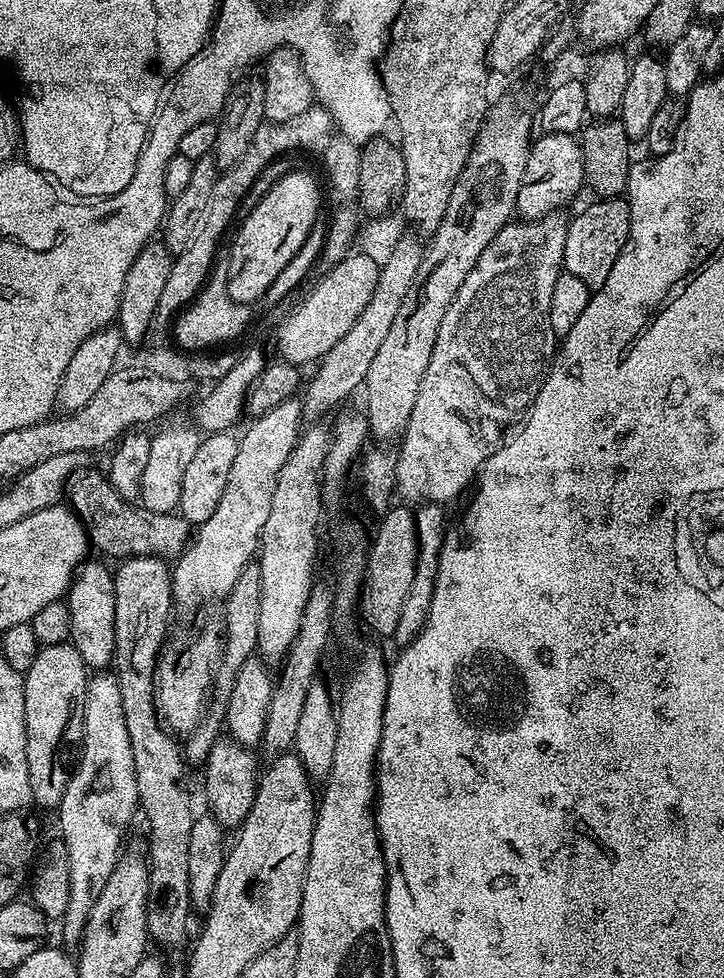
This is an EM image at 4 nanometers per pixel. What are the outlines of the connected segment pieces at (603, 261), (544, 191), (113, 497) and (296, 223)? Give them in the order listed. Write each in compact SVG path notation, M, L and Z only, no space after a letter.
M596 198L591 202L593 204L586 205L576 217L568 220L563 271L574 274L574 278L595 290L606 282L614 258L618 258L630 234L630 206L624 198Z
M540 134L531 141L524 171L524 185L518 190L516 212L526 220L553 215L585 183L580 141L573 134Z
M81 470L72 477L66 500L80 518L93 549L115 558L157 556L160 560L175 561L190 543L190 524L179 514L151 512L143 506L128 503L119 496L109 477L102 471Z
M299 170L285 174L254 206L248 216L239 221L241 223L240 229L237 230L236 237L232 240L232 249L228 252L226 283L230 298L234 298L234 302L249 306L255 305L255 300L263 301L267 291L270 290L271 283L278 277L278 274L282 273L286 264L298 254L298 250L301 250L302 244L306 241L307 235L310 234L310 230L314 226L316 216L321 215L321 212L320 188L316 185L315 178L310 173L299 172Z

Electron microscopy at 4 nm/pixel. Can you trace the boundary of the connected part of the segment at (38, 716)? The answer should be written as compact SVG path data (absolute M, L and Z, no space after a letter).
M71 642L58 646L43 646L34 666L23 673L24 697L26 698L26 766L30 774L32 804L40 808L59 809L66 794L68 778L73 771L80 751L80 741L84 739L84 703L88 693L90 670L82 662L82 654Z

